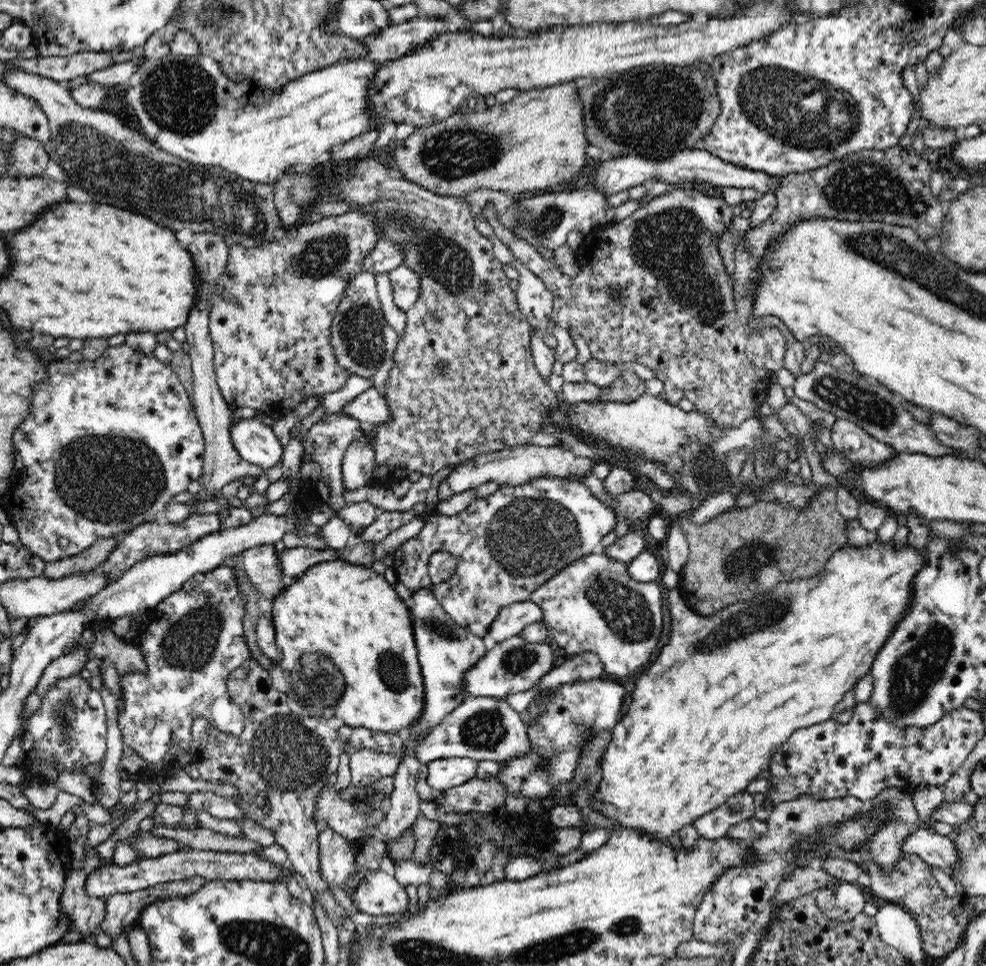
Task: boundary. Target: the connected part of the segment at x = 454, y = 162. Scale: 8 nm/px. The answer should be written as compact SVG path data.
M578 81L564 82L554 86L520 90L517 91L516 96L510 102L503 104L496 103L494 106L488 107L483 111L470 109L462 111L460 108L456 110L452 116L448 116L448 118L444 118L444 120L440 120L440 122L415 128L412 134L396 146L393 154L394 162L396 162L398 170L400 170L407 181L423 186L425 189L440 196L464 197L468 192L478 190L478 188L489 188L490 190L513 193L518 196L526 195L528 191L537 191L539 193L556 190L557 185L571 181L581 172L584 166L591 164L589 162L590 157L586 154L585 149L589 142L587 138L585 138L584 117L581 109L581 100L577 93L577 82Z

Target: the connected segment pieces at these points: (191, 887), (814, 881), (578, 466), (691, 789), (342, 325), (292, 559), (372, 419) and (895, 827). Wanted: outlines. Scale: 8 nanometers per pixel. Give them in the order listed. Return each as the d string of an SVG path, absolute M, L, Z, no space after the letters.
M192 877L186 880L158 883L150 888L120 893L105 898L105 917L99 924L99 930L116 938L122 928L129 928L141 910L151 902L170 897L183 897L198 892L208 880L204 877Z
M811 865L808 867L796 867L792 875L781 880L773 896L773 904L780 907L793 898L805 894L815 894L819 888L834 883L841 883L842 880L830 875L827 871Z
M540 443L518 444L518 446L486 452L472 460L460 462L459 467L447 476L446 481L454 493L476 489L489 481L494 481L494 485L498 486L522 486L540 477L558 477L578 481L580 479L578 476L590 473L595 464L595 460L586 456L576 456L571 450L558 443L552 446L542 446Z
M874 539L872 544L863 547L846 544L828 559L824 570L818 572L816 576L778 582L772 590L766 590L764 594L758 594L744 602L736 602L708 616L702 616L692 610L686 604L684 597L677 592L666 596L666 604L672 620L670 639L650 667L636 674L634 691L631 692L632 702L628 704L626 714L611 729L611 741L608 742L606 752L602 756L602 780L590 799L589 807L599 810L606 818L617 822L618 827L644 831L651 834L652 838L669 844L670 836L674 836L685 826L693 825L703 814L722 806L734 794L746 791L751 780L764 775L774 754L796 730L834 719L836 704L852 687L856 687L862 677L870 673L878 651L887 641L897 622L900 622L904 616L911 601L911 584L914 575L924 566L923 554L908 543L901 551L894 551L893 541L885 545L880 543L879 539L873 541Z
M363 271L358 274L344 291L344 296L340 299L339 307L330 327L330 347L336 357L336 362L352 375L362 377L372 377L376 374L380 364L393 358L394 352L398 346L400 336L393 332L384 316L379 296L377 295L376 276Z
M308 547L285 548L279 554L281 579L286 585L297 579L316 563L341 559L332 549L312 549Z
M373 386L366 389L362 394L355 396L351 401L348 401L340 411L341 414L345 414L348 418L352 418L353 416L353 418L359 420L364 426L386 422L391 415L384 395L378 392Z
M888 820L886 824L880 826L876 830L876 834L869 842L869 852L874 863L884 869L884 871L891 871L896 861L904 858L900 845L902 841L908 837L910 830L908 826L900 824L898 820Z

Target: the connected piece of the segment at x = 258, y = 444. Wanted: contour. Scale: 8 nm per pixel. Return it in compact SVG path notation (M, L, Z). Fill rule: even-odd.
M259 417L243 418L229 426L229 435L236 452L246 461L258 465L266 470L278 464L283 458L280 440L276 437L272 427L262 423Z

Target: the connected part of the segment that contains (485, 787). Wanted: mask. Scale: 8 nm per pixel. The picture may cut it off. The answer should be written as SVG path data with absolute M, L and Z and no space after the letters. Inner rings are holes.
M474 778L439 792L434 801L442 810L452 814L472 811L497 813L501 812L506 797L505 786L497 780Z

